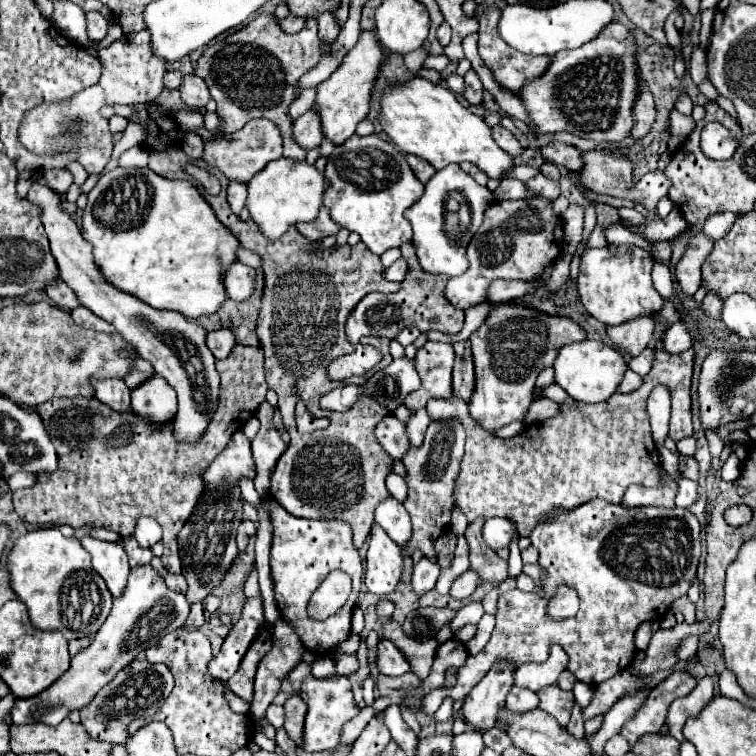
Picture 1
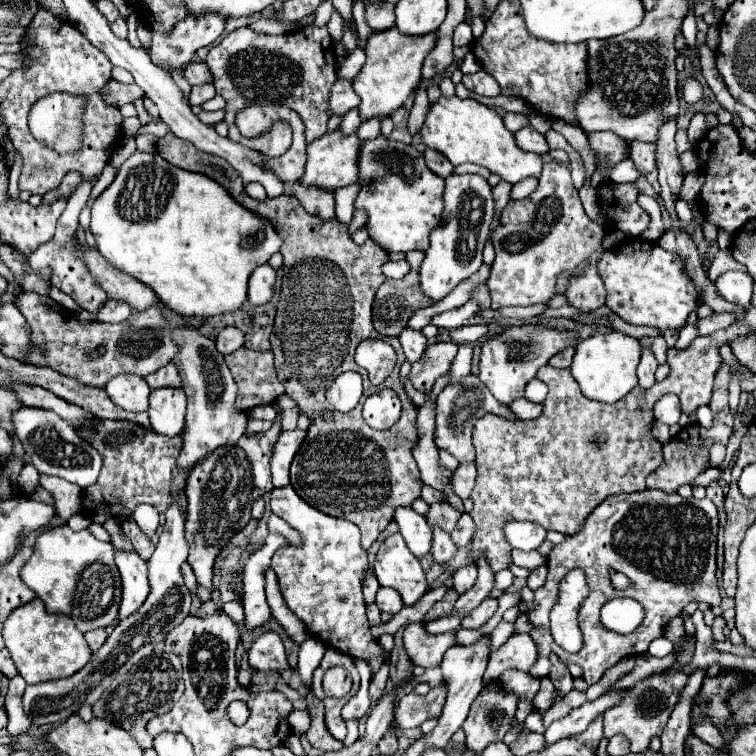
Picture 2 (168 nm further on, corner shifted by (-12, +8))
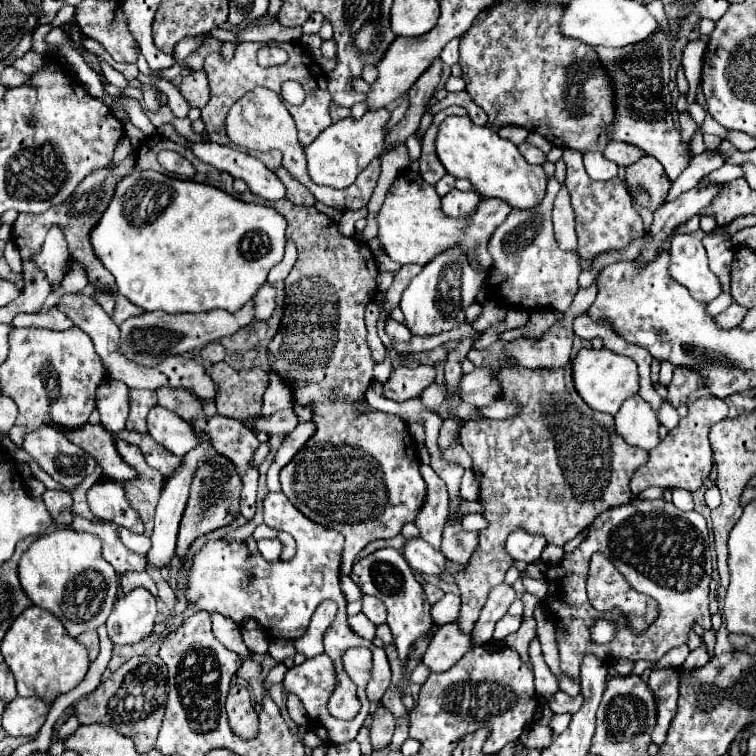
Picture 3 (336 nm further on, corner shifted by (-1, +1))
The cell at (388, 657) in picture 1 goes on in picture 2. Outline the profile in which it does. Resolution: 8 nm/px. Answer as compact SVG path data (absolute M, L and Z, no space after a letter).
M410 623L404 629L404 649L412 665L420 667L436 667L440 665L440 657L448 647L454 645L454 633L432 635L424 631L422 623Z

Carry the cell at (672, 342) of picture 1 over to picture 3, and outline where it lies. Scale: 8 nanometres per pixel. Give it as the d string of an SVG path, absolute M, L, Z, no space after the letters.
M733 302L725 312L721 312L717 316L717 324L721 324L721 328L735 328L735 326L739 326L743 322L745 314L747 314L747 308Z

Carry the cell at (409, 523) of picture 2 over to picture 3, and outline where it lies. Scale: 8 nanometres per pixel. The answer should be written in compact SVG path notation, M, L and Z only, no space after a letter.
M413 538L413 540L405 542L403 556L405 556L407 564L421 574L441 576L445 572L445 562L447 562L445 556L441 556L439 550L435 550L431 544L427 544L421 538Z

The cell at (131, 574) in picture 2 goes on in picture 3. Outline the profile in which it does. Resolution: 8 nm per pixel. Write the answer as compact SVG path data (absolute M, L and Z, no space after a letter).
M145 588L123 594L107 618L107 632L113 644L137 644L155 632L157 606Z

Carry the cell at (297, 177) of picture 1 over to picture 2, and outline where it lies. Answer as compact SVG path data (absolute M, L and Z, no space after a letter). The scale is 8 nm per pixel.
M334 131L332 135L324 135L308 145L308 161L304 165L304 175L298 179L298 183L306 187L318 187L326 191L336 191L340 187L346 187L350 183L356 183L358 169L356 169L356 153L360 151L362 141L356 135L342 137L340 131Z

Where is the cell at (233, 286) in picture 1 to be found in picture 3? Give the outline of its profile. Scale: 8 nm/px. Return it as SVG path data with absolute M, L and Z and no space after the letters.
M263 284L263 286L261 286L261 292L257 294L257 298L253 298L255 304L257 304L257 308L255 308L257 320L267 320L267 318L271 318L271 314L273 314L275 308L277 308L275 298L277 298L275 288L269 286L269 284Z

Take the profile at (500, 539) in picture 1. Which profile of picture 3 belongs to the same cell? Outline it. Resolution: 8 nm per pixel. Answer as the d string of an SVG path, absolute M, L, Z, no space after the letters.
M515 528L507 536L507 552L513 556L513 560L523 560L527 564L539 560L545 546L547 540L543 536L531 534L525 528Z

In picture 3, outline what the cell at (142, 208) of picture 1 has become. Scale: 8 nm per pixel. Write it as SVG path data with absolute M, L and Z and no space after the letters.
M135 168L129 176L125 176L117 184L115 198L111 200L109 208L105 210L101 222L93 228L91 240L93 240L95 254L99 256L103 266L113 274L113 278L115 278L115 282L119 286L119 294L129 298L135 306L141 306L145 310L163 310L163 312L169 312L169 314L179 314L179 312L209 312L209 310L215 310L215 308L223 308L227 312L237 312L265 284L269 270L283 260L285 226L287 226L285 218L281 214L277 214L275 208L261 206L261 204L255 204L255 202L243 202L243 200L233 198L231 194L227 194L227 192L215 188L215 186L209 186L209 184L199 184L199 182L193 182L193 180L177 180L177 178L169 178L169 176L153 172L153 170L139 172Z

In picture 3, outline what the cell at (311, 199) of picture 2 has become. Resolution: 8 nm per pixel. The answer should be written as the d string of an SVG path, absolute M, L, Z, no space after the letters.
M279 166L275 170L275 174L285 182L287 186L287 200L293 200L293 204L301 204L301 206L313 206L315 204L315 198L313 194L299 182L295 180L283 166Z

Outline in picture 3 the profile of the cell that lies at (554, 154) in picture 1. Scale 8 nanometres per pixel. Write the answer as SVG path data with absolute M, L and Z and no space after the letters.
M609 142L605 148L605 158L613 160L617 166L631 166L633 162L637 162L639 158L643 158L645 152L633 144L625 144L625 142Z

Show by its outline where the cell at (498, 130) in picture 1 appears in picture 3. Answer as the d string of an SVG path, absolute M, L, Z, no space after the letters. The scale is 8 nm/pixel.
M523 142L523 144L519 144L519 152L523 154L523 158L529 162L529 164L545 164L545 154L539 150L539 148L535 148L535 146L531 146L529 142Z

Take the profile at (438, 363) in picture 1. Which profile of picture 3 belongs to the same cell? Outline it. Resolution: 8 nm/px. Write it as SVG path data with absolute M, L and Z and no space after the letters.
M421 364L419 368L397 368L383 384L383 396L395 402L405 402L419 396L435 380L435 368Z

